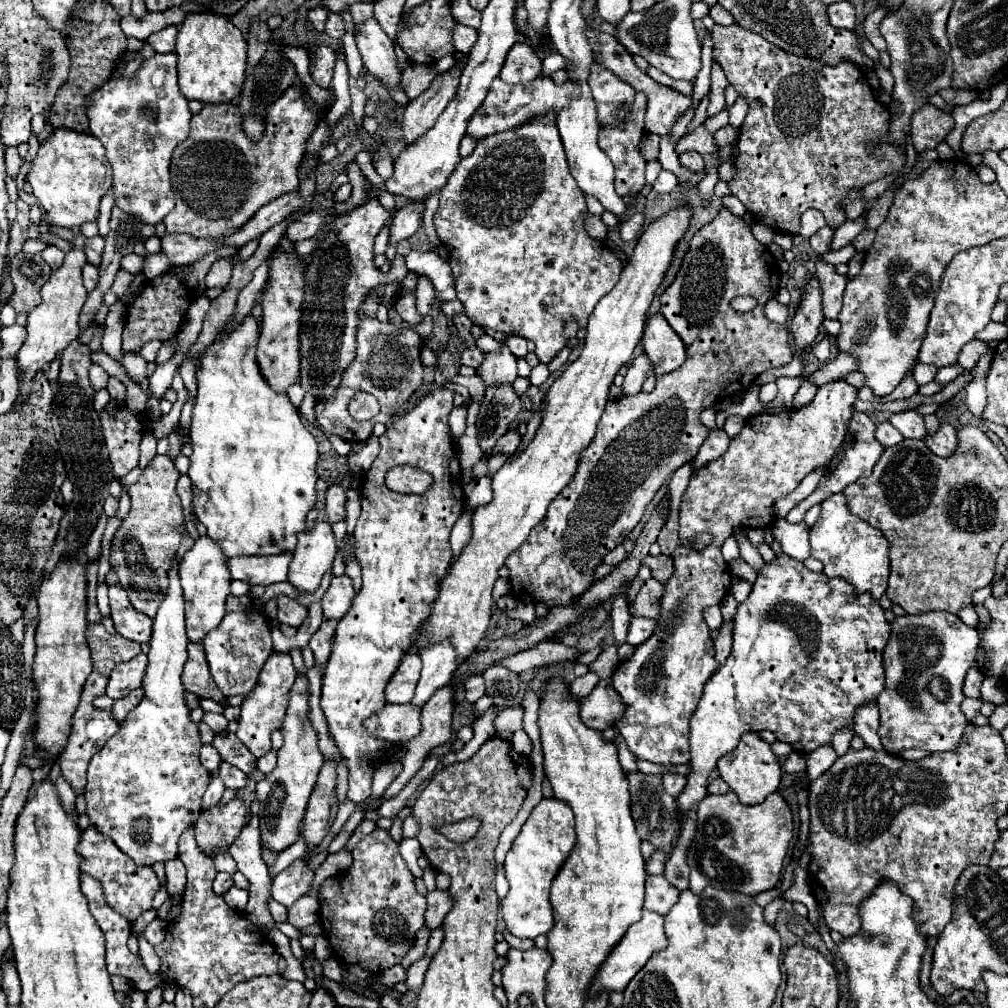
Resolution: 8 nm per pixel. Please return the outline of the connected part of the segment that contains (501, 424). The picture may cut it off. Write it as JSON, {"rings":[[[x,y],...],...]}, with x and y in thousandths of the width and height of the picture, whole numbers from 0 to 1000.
{"rings":[[[507,381],[483,385],[471,421],[473,437],[481,454],[487,452],[491,444],[491,437],[495,437],[495,433],[499,433],[505,427],[507,419],[517,407],[519,407],[517,395],[511,391]]]}

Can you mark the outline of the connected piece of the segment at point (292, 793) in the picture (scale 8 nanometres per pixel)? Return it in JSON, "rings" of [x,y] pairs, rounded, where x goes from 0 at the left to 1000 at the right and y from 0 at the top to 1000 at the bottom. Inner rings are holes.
{"rings":[[[295,671],[295,677],[287,688],[287,702],[279,722],[283,738],[275,746],[277,752],[275,762],[255,778],[255,794],[259,800],[257,806],[259,839],[267,841],[273,847],[279,847],[283,841],[287,841],[291,835],[297,833],[297,823],[303,810],[305,794],[313,782],[316,762],[320,760],[320,750],[314,744],[314,728],[305,712],[305,694],[307,694],[305,673]]]}

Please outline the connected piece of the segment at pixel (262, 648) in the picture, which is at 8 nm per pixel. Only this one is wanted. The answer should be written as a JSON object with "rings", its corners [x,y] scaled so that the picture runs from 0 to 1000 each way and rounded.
{"rings":[[[255,605],[225,607],[221,617],[203,631],[201,641],[203,641],[203,653],[205,653],[207,667],[215,683],[223,690],[233,690],[233,688],[243,690],[253,681],[263,655],[269,651],[267,613]]]}

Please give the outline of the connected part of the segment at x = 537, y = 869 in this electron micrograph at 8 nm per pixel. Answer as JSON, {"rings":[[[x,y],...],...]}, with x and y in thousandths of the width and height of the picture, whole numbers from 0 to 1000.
{"rings":[[[539,792],[519,817],[507,843],[501,851],[501,865],[505,885],[497,895],[503,923],[513,931],[531,933],[549,921],[549,901],[545,895],[545,881],[555,861],[570,841],[570,813],[566,802],[553,792]]]}

